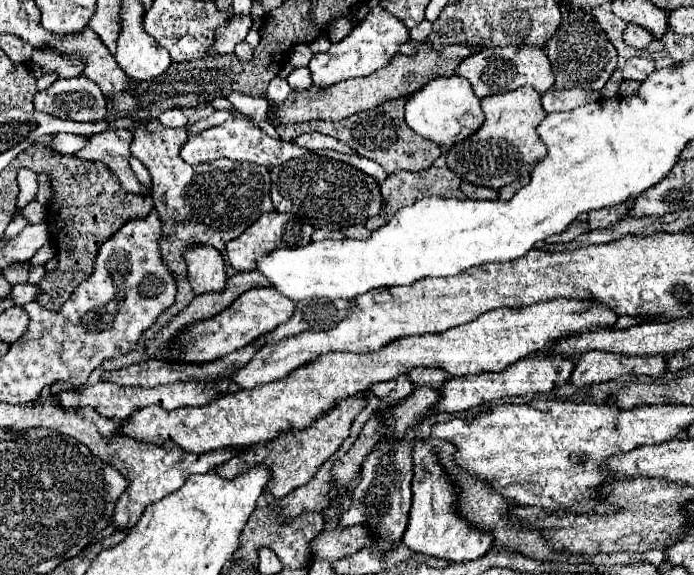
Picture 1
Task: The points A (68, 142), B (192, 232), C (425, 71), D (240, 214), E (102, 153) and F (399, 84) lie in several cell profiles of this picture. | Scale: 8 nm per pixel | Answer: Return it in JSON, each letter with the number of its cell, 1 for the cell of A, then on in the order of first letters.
{"A":1,"B":2,"C":3,"D":2,"E":4,"F":3}

